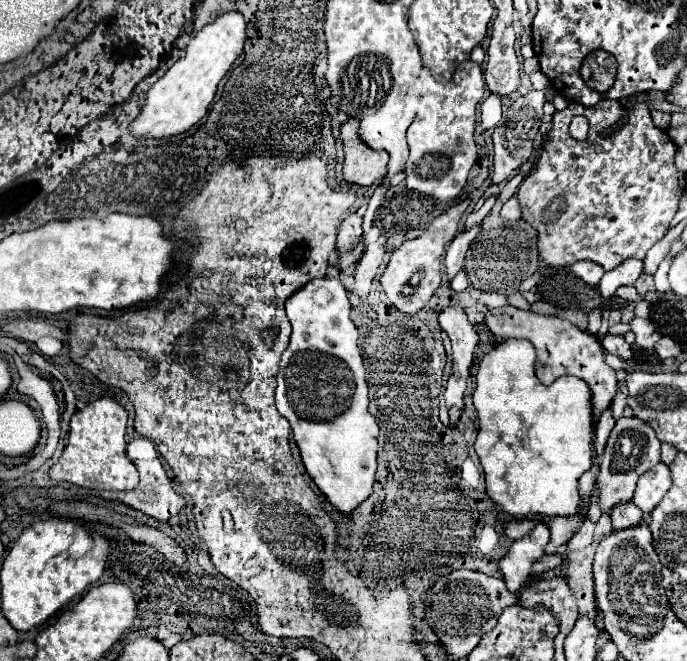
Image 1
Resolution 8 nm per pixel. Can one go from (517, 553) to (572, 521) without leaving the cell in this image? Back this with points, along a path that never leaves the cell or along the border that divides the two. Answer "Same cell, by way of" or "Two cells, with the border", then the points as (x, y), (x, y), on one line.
Two cells, with the border (544, 520), (544, 523), (549, 528), (549, 532), (551, 534), (551, 538), (549, 539), (547, 546), (545, 547), (545, 554)

